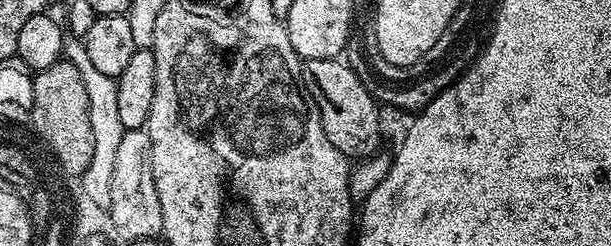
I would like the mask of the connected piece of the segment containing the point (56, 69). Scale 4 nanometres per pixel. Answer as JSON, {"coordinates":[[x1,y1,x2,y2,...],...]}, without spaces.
{"coordinates":[[66,58,58,59,49,69,38,72,33,81,33,109,30,126,46,145,55,147,70,171,85,171,93,158,93,130,89,117,88,94,80,70]]}

